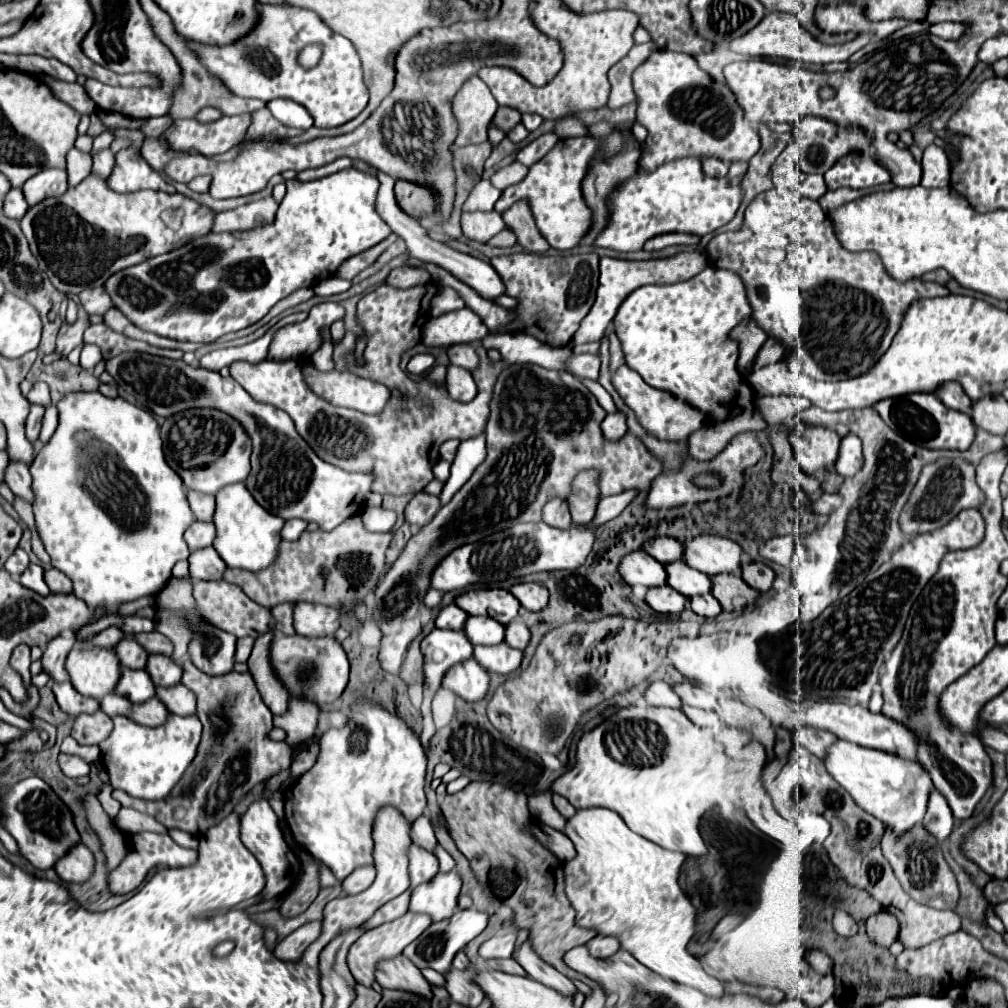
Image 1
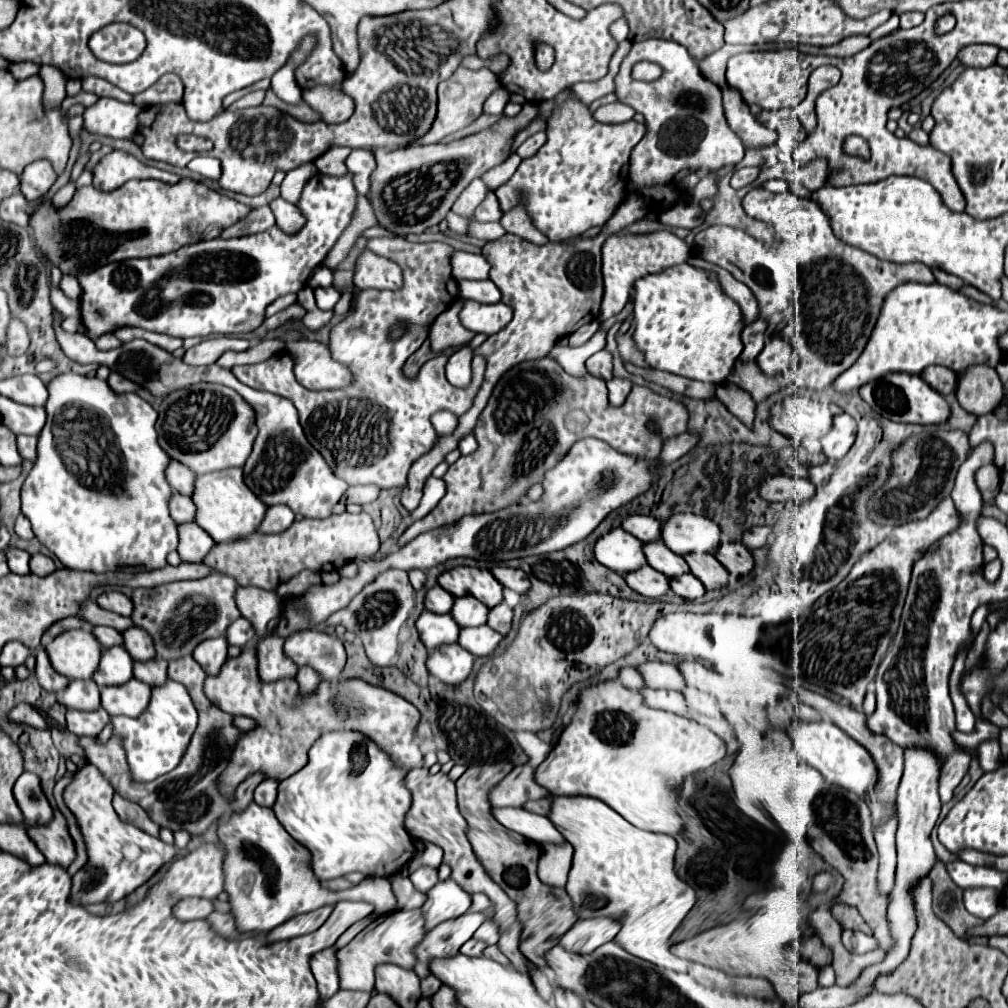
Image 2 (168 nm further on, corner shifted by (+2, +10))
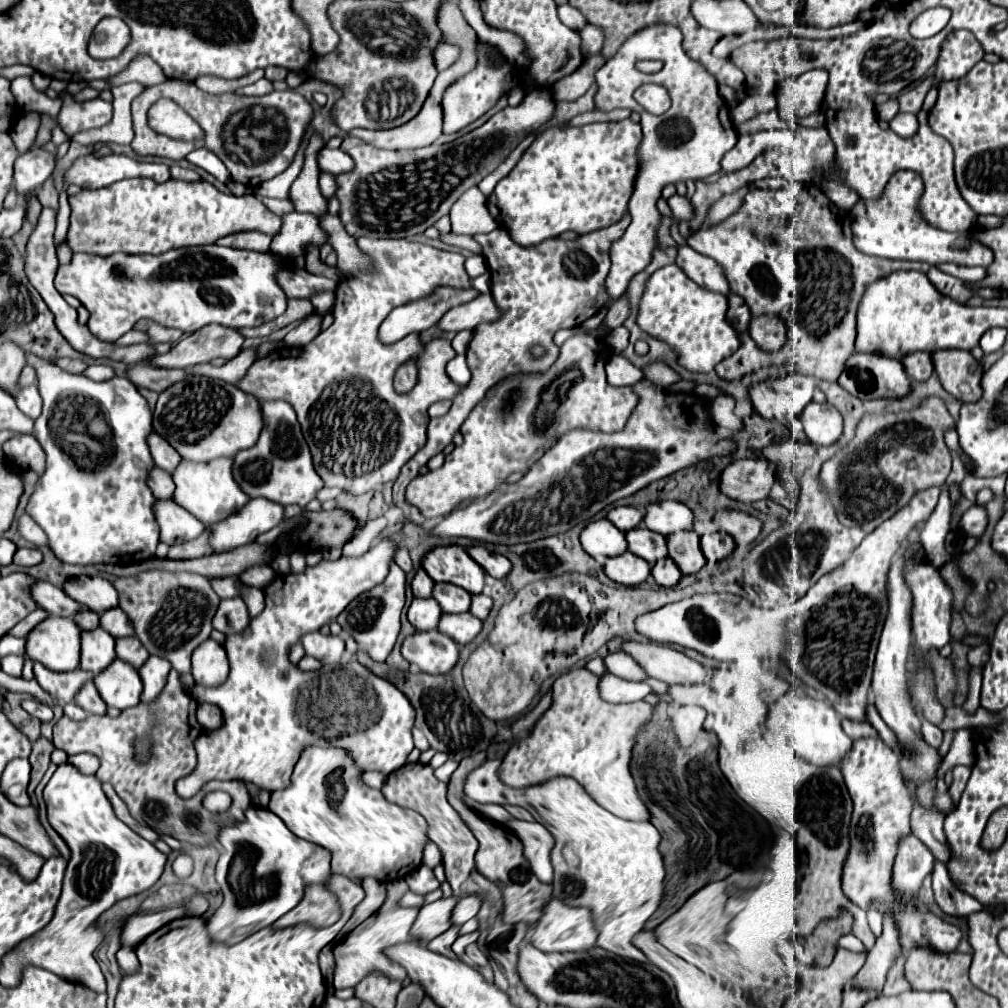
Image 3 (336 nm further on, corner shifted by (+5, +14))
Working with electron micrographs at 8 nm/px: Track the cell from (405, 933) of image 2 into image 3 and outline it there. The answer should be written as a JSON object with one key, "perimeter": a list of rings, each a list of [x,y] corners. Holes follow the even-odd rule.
{"perimeter":[[[385,903],[369,919],[365,919],[359,927],[355,927],[351,933],[347,933],[343,937],[343,941],[339,941],[333,947],[333,955],[335,955],[333,985],[335,985],[335,989],[353,987],[355,983],[365,979],[373,971],[379,971],[381,975],[385,975],[393,981],[405,981],[405,977],[407,977],[405,971],[399,965],[395,965],[393,961],[389,961],[381,951],[389,945],[395,945],[395,943],[413,941],[411,935],[409,935],[409,929],[411,929],[411,921],[415,921],[417,911],[419,909],[405,909],[405,907],[399,907],[399,905]]]}

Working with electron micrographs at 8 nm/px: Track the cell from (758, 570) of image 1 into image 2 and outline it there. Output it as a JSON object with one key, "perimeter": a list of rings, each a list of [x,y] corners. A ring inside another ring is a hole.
{"perimeter":[[[722,543],[718,547],[716,557],[730,573],[736,573],[736,575],[748,575],[756,565],[750,549],[744,547],[742,543]]]}

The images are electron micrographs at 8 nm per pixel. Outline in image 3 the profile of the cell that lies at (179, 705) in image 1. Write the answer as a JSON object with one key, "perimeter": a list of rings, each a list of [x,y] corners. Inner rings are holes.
{"perimeter":[[[135,637],[115,639],[115,653],[117,653],[119,659],[131,663],[135,669],[139,669],[147,661],[147,657],[149,657],[147,649],[143,649],[141,641],[137,641]]]}

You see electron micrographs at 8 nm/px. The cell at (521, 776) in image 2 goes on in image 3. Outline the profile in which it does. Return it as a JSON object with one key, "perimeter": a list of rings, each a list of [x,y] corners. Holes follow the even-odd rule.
{"perimeter":[[[555,777],[523,789],[503,787],[503,797],[499,795],[499,801],[527,809],[533,819],[553,835],[553,897],[571,907],[587,907],[591,911],[593,925],[599,933],[597,947],[623,959],[647,961],[645,955],[631,945],[633,935],[641,931],[647,919],[641,919],[639,913],[639,919],[625,919],[621,925],[621,915],[641,909],[643,903],[663,895],[665,867],[657,849],[661,839],[659,831],[649,821],[627,821],[615,817],[591,801],[585,789],[569,777]],[[625,925],[633,925],[633,929],[625,929]]]}

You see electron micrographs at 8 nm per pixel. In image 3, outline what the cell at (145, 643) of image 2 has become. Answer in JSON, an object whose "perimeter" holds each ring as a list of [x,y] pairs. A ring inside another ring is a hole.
{"perimeter":[[[113,607],[113,609],[107,609],[105,613],[101,613],[99,625],[107,633],[111,633],[113,637],[129,637],[129,635],[133,635],[131,633],[131,623],[127,621],[127,615],[119,607]]]}

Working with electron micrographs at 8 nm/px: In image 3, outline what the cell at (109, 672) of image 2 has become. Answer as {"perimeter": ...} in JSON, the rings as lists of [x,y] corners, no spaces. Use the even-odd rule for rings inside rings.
{"perimeter":[[[83,631],[81,633],[81,663],[83,671],[91,671],[93,675],[107,669],[107,665],[115,659],[115,639],[103,631]]]}

